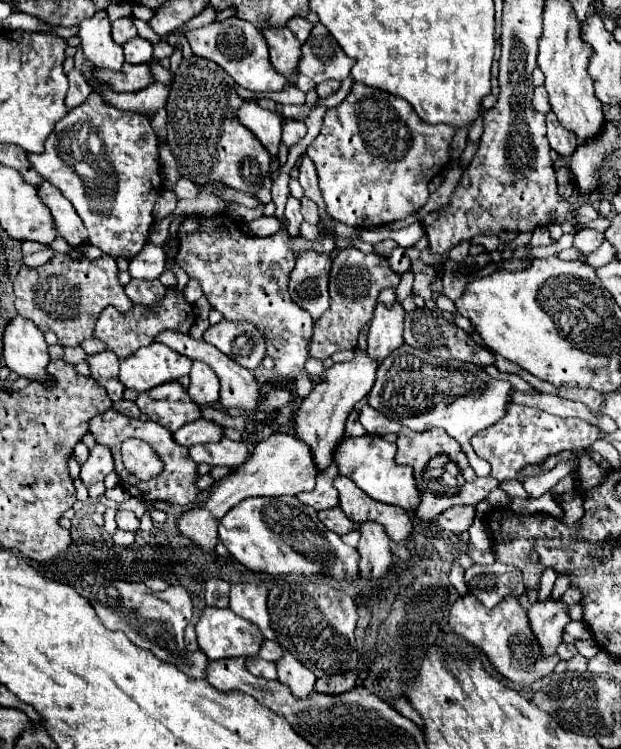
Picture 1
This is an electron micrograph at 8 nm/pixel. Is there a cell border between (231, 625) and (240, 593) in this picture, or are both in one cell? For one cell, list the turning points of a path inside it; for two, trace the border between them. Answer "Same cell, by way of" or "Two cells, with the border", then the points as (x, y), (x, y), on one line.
Two cells, with the border (229, 607), (237, 616), (242, 616), (245, 620), (250, 620), (253, 624), (256, 624), (263, 633), (263, 636), (265, 636), (266, 641)

